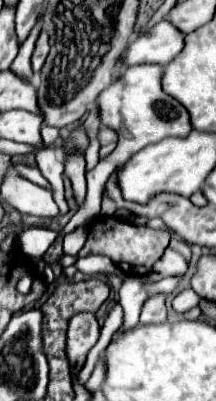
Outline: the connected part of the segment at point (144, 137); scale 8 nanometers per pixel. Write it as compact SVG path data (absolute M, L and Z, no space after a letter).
M163 65L127 67L127 71L121 75L121 79L111 83L111 87L107 87L99 95L97 101L99 101L99 109L101 109L101 123L117 131L119 143L117 143L117 149L109 157L99 161L99 165L95 169L87 171L87 199L81 205L81 209L75 213L73 221L69 221L63 227L63 233L71 233L75 227L85 225L99 215L101 195L105 191L105 183L107 183L111 171L115 167L127 163L127 159L133 157L135 151L141 151L143 147L147 147L151 143L159 143L165 137L187 137L191 133L193 127L189 123L187 109L177 99L173 99L171 95L167 95L163 91L163 85L161 85L163 71L165 71Z

